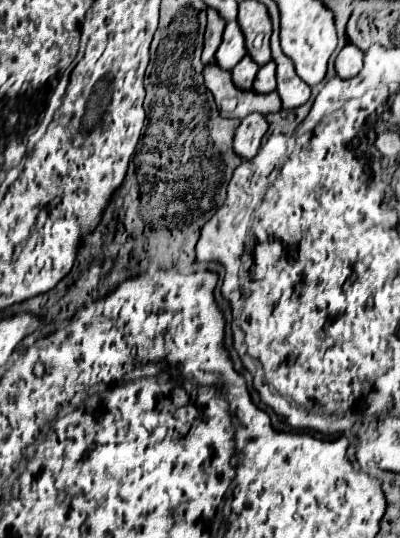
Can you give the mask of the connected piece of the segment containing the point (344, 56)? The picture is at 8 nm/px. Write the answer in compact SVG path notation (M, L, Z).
M348 43L336 57L336 73L342 79L350 79L358 75L362 65L364 65L364 51L360 47L354 47L352 43Z

